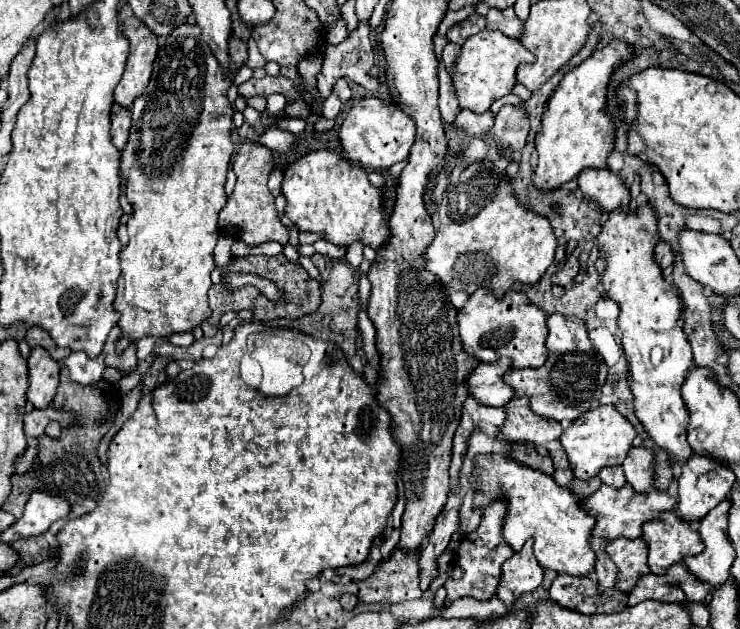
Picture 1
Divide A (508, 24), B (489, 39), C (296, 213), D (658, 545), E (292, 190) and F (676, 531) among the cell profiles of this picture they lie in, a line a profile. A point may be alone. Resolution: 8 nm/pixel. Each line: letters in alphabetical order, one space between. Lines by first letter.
A
B
C E
D F

